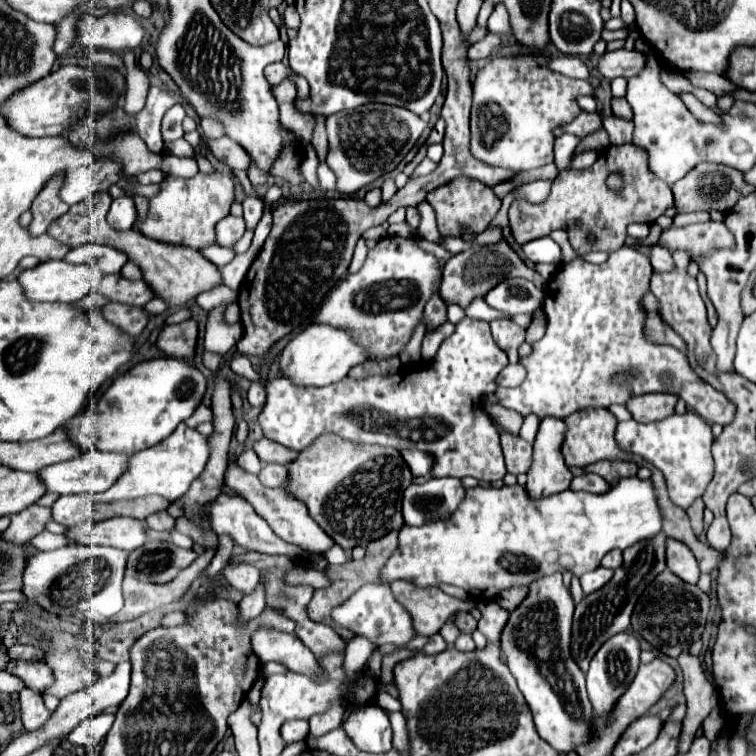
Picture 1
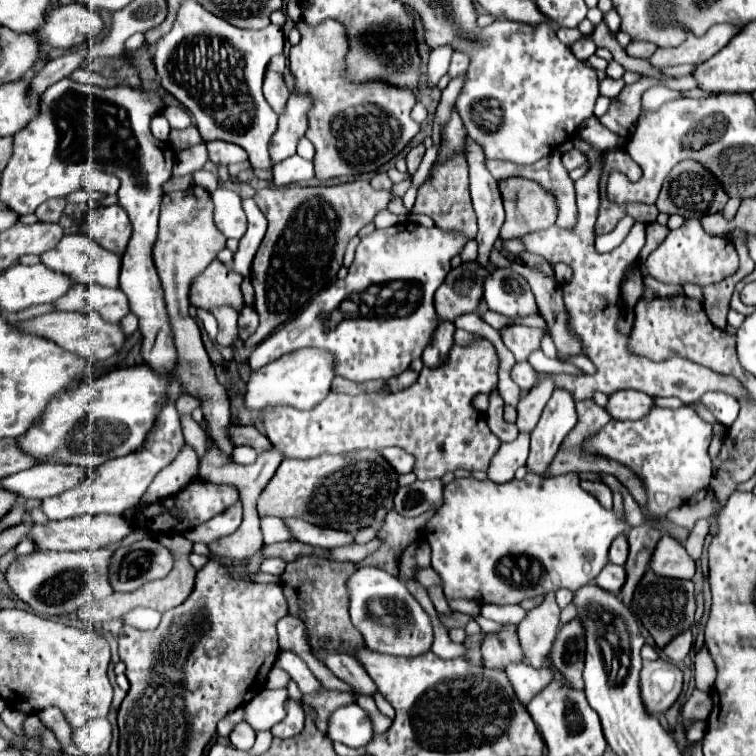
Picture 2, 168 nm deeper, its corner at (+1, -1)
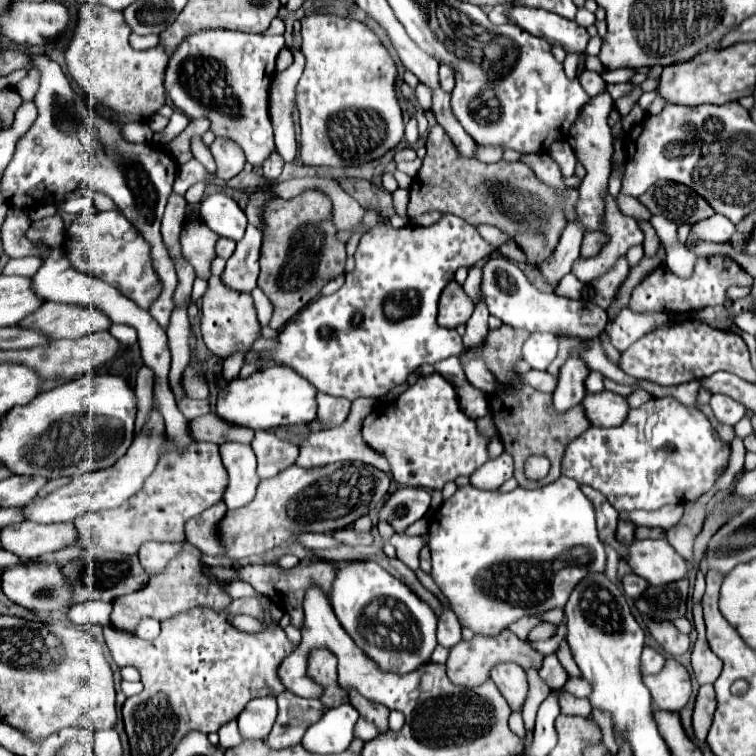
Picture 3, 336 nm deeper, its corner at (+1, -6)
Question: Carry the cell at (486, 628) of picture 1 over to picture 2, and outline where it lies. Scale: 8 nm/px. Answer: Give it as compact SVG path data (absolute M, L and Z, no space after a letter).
M503 624L501 632L487 634L487 638L483 640L481 652L483 652L483 660L487 660L485 666L495 670L503 670L505 664L513 660L523 660L515 626Z

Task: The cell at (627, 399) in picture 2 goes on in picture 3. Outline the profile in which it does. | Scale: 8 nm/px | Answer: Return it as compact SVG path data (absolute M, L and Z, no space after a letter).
M613 391L587 393L583 399L583 409L593 427L617 427L625 421L629 405L625 397Z

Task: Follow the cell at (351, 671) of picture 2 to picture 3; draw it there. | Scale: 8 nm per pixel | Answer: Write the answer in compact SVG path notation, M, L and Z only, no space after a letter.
M349 691L349 701L359 711L359 715L363 719L367 719L369 723L375 723L379 733L385 733L389 729L389 721L387 721L389 719L389 709L387 707L367 701L365 697L357 695L357 691Z

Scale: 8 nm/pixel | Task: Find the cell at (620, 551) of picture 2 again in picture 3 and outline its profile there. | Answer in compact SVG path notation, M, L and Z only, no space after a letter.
M619 521L617 525L617 539L623 543L631 543L633 541L633 533L635 533L635 525L631 521Z

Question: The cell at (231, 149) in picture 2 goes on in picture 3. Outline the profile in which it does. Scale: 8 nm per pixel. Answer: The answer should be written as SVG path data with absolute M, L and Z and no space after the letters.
M215 137L215 141L211 143L211 153L215 157L215 163L217 163L217 177L227 181L231 177L235 177L237 173L243 171L243 165L245 165L245 155L243 155L243 149L231 141L231 139L219 139Z

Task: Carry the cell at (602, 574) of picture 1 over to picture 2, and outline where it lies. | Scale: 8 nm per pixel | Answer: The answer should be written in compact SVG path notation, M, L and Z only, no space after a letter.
M607 564L601 574L593 580L593 584L597 584L599 588L617 594L621 590L625 582L625 568L623 566L615 566L615 564Z

